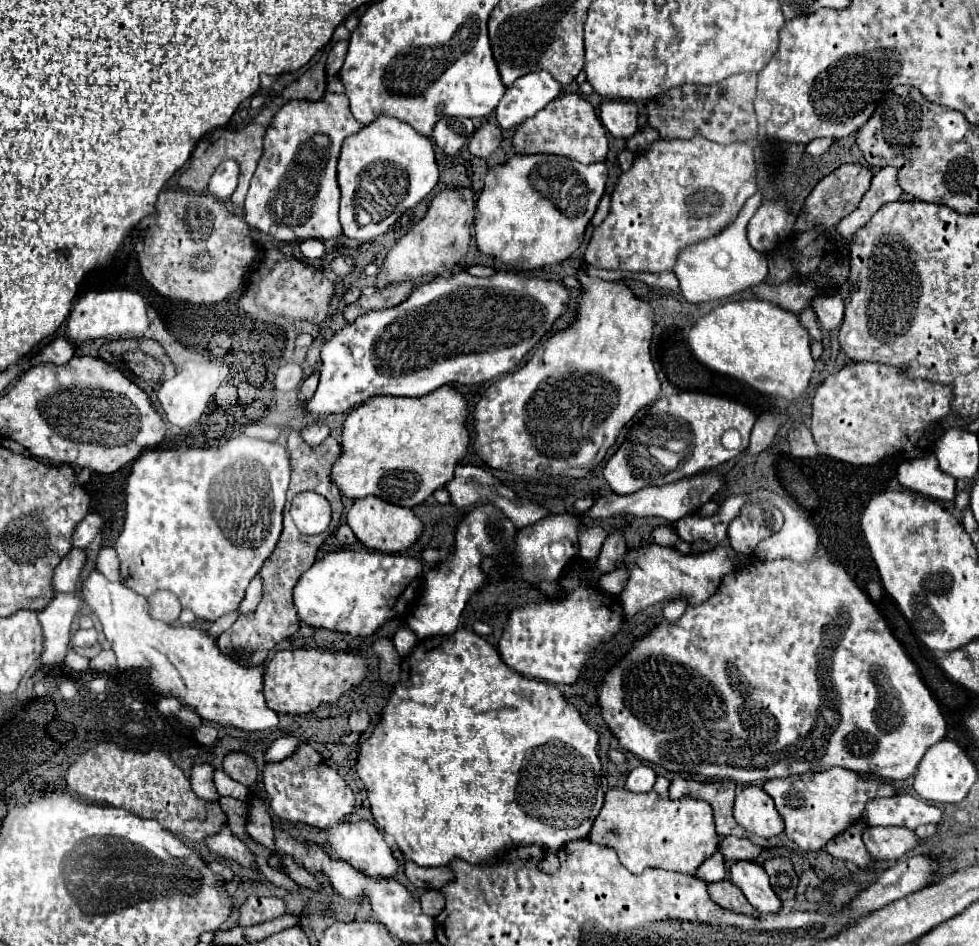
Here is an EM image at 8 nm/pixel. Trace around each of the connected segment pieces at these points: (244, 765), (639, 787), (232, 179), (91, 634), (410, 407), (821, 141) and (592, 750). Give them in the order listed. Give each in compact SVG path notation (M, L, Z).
M230 752L230 754L226 754L224 772L228 772L234 780L242 782L250 790L258 784L258 776L260 776L256 760L252 756L248 756L246 752Z
M640 764L628 774L626 788L632 792L650 792L654 782L656 782L656 772L648 764Z
M226 160L212 174L208 192L220 202L228 202L232 192L236 190L236 184L238 184L238 164L234 160Z
M90 628L90 630L78 630L72 638L74 646L92 646L98 642L98 630Z
M442 386L420 398L372 396L366 404L354 408L344 422L342 454L332 470L332 480L348 498L378 496L390 504L412 508L424 502L436 488L450 482L456 464L466 456L470 432L466 426L468 400L454 386Z
M818 138L818 140L812 140L808 146L806 146L806 154L808 156L822 156L828 148L830 148L830 144L832 144L834 140L830 140L830 138Z
M458 630L450 636L434 636L420 640L414 646L414 650L402 658L400 666L402 666L402 676L392 686L392 692L388 694L388 700L382 708L382 716L372 736L358 744L356 772L366 786L370 810L374 814L376 824L386 834L394 836L398 848L404 852L408 860L416 862L418 866L446 866L452 858L462 858L470 864L478 864L478 862L488 862L498 854L502 854L504 850L520 844L524 846L540 844L544 848L560 848L570 840L586 838L604 802L604 788L600 784L600 760L596 754L598 734L590 730L578 708L570 704L556 686L542 680L520 676L518 672L510 670L502 662L494 646L486 642L486 638L466 630Z

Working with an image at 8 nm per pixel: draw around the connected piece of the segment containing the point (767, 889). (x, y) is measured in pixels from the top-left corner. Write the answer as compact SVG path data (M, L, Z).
M736 860L730 866L728 878L730 878L730 882L734 886L738 886L742 890L742 894L754 906L756 912L772 914L772 912L780 910L782 902L774 894L772 886L768 882L768 874L766 874L766 870L758 862Z

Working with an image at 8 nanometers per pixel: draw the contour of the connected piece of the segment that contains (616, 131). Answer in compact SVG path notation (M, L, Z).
M604 102L600 108L600 120L612 132L614 138L630 138L636 132L638 108L632 102Z

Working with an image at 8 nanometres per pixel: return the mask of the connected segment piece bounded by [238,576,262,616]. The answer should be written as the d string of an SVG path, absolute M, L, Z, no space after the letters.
M256 576L256 578L250 582L250 586L248 586L248 590L246 590L246 596L244 596L244 600L242 600L240 608L238 608L240 616L252 614L252 612L256 610L258 602L260 602L260 596L262 596L262 582L260 582L260 576Z

